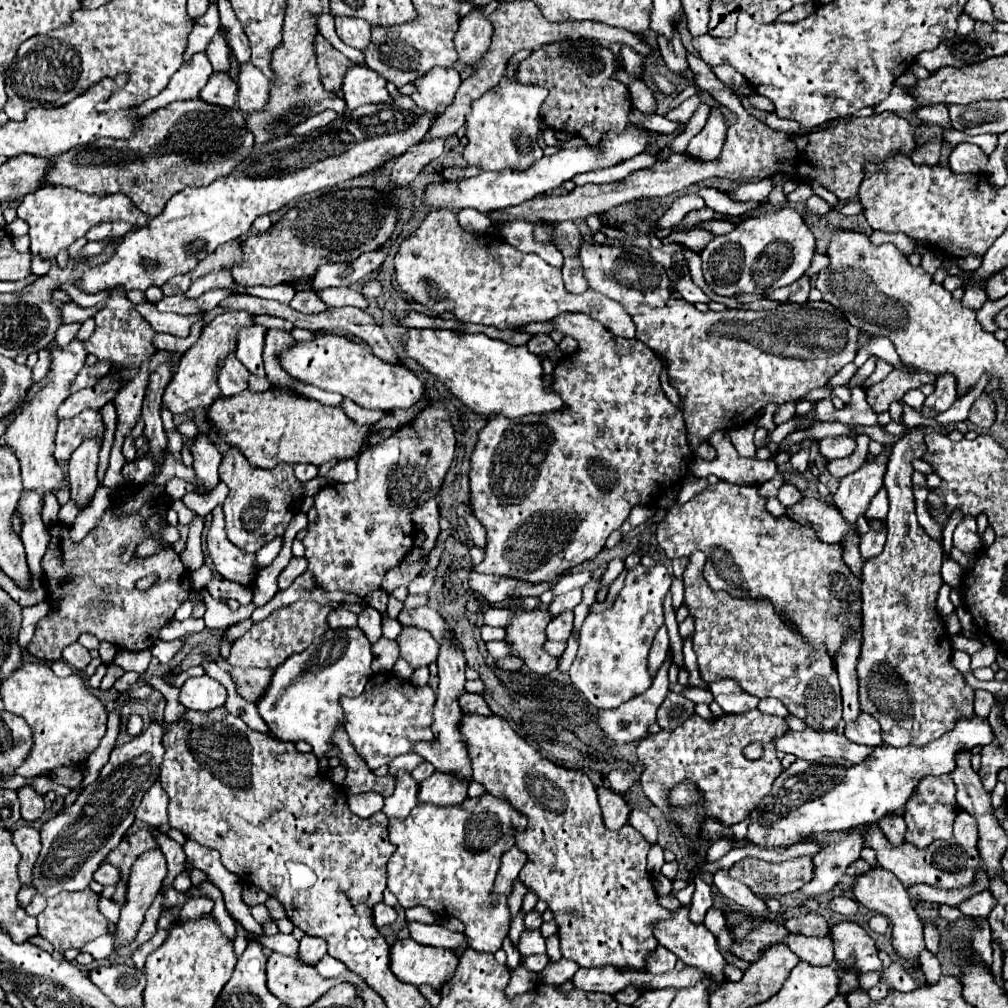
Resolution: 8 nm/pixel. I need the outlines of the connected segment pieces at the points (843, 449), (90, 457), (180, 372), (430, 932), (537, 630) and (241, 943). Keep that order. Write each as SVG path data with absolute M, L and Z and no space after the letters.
M837 436L837 438L823 438L821 442L821 454L827 460L835 460L835 458L845 458L855 450L855 440L847 438L847 436Z
M85 438L69 460L71 498L79 504L89 504L97 488L97 462L101 440Z
M223 312L215 316L209 324L203 326L199 340L181 356L171 382L163 392L161 408L167 408L171 414L185 414L195 408L209 408L219 398L219 386L215 376L219 374L219 364L223 364L223 356L227 352L235 352L235 332L239 328L253 324L251 314L247 312Z
M407 922L409 938L425 946L441 946L441 948L455 948L459 944L467 946L467 940L459 932L449 932L439 924L421 924L421 922Z
M511 596L513 604L507 606L513 612L513 620L505 626L505 642L511 646L511 652L523 660L527 672L549 674L557 668L557 658L549 656L543 650L547 642L545 628L551 622L547 610L523 610L521 596Z
M235 920L235 924L237 924L239 932L237 932L237 938L233 940L233 944L235 944L235 954L237 954L237 956L241 956L241 954L243 954L243 950L245 950L245 946L247 946L247 936L245 936L245 934L247 934L247 930L245 930L237 920Z

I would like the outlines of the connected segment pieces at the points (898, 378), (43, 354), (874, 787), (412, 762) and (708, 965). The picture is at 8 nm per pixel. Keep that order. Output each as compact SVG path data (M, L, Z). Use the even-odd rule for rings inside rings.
M893 370L885 380L879 384L873 384L865 396L873 412L881 414L889 410L891 402L899 402L903 394L911 388L921 388L923 384L935 384L937 376L931 372L903 372L903 370Z
M49 346L39 350L37 354L38 354L38 361L33 368L32 385L38 383L46 376L49 370L49 366L51 364Z
M979 716L955 722L955 728L933 740L927 748L877 746L863 764L821 758L815 762L795 760L775 780L771 792L751 810L747 842L763 848L789 848L797 842L817 842L827 832L845 830L857 824L875 824L889 810L901 808L927 774L943 776L955 770L955 756L961 748L989 744L991 726Z
M407 752L407 754L403 754L403 756L397 756L395 760L391 760L391 764L389 764L389 770L387 770L387 774L395 774L399 768L407 768L407 770L413 770L413 768L417 768L419 766L419 762L423 762L417 754L413 754L413 752Z
M689 904L687 906L679 906L677 910L673 910L671 912L671 916L669 918L665 918L665 920L659 920L657 924L655 924L655 940L663 946L663 948L667 948L667 950L671 950L679 960L683 960L687 966L695 966L695 968L699 968L701 972L707 972L707 976L711 978L711 988L715 988L715 986L719 986L723 980L725 980L725 976L723 976L723 966L727 964L727 960L721 956L721 952L717 950L717 940L715 940L715 936L703 926L703 924L693 924L691 920L689 920Z

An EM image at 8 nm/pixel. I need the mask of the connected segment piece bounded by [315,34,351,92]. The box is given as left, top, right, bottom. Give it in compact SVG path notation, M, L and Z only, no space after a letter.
M321 34L315 40L315 48L317 48L317 64L323 76L323 86L327 90L339 92L343 72L347 72L347 64L351 64L351 60L343 56L339 50L335 50Z

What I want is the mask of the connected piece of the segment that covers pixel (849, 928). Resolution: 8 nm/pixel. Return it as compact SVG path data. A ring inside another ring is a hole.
M841 922L831 928L831 940L835 946L835 958L855 958L857 972L881 970L881 960L877 956L877 948L873 938L855 922Z

